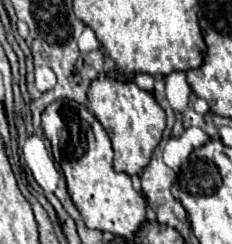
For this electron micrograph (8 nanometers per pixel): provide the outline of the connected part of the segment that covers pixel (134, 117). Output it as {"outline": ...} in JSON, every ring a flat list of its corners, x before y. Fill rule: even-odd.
{"outline":[[98,76,88,90,88,108,112,140,114,170,126,172,128,176,140,174,148,166,154,148,160,144,166,126,166,114,154,96,146,90,140,90,134,82,118,82,108,76]]}

